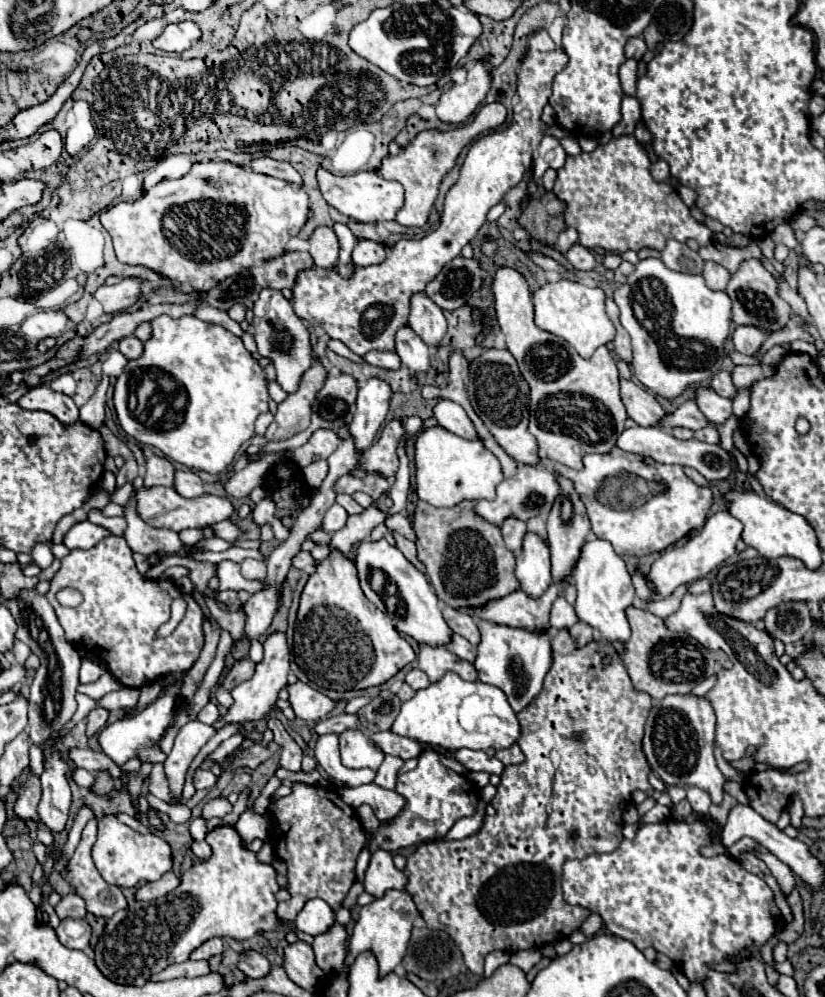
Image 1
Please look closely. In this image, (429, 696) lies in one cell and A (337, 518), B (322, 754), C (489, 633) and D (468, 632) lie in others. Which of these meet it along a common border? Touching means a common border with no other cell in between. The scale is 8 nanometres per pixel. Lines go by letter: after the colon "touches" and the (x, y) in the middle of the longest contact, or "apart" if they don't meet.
A: apart
B: apart
C: touches (500, 690)
D: apart

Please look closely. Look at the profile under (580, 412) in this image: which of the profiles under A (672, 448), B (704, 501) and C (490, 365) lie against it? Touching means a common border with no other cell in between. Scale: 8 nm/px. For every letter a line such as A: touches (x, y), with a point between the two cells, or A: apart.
A: touches (617, 436)
B: touches (583, 458)
C: touches (529, 399)

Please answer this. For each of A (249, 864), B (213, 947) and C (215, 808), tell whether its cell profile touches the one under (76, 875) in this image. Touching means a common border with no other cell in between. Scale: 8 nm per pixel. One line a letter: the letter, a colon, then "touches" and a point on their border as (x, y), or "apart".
A: touches (116, 912)
B: apart
C: apart

